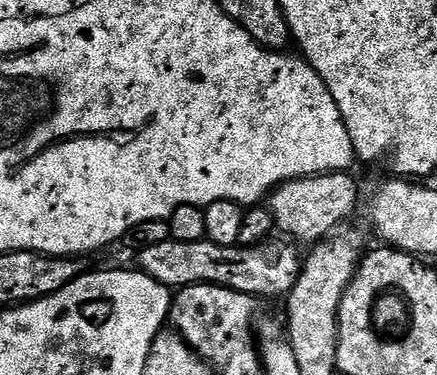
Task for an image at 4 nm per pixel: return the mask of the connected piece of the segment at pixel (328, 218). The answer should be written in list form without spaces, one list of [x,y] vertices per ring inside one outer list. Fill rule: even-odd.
[[[348,172],[315,174],[313,178],[296,178],[293,182],[283,182],[277,186],[270,195],[270,209],[276,221],[276,230],[296,244],[323,242],[337,228],[343,227],[347,223],[344,221],[356,210],[360,190],[352,176]]]

